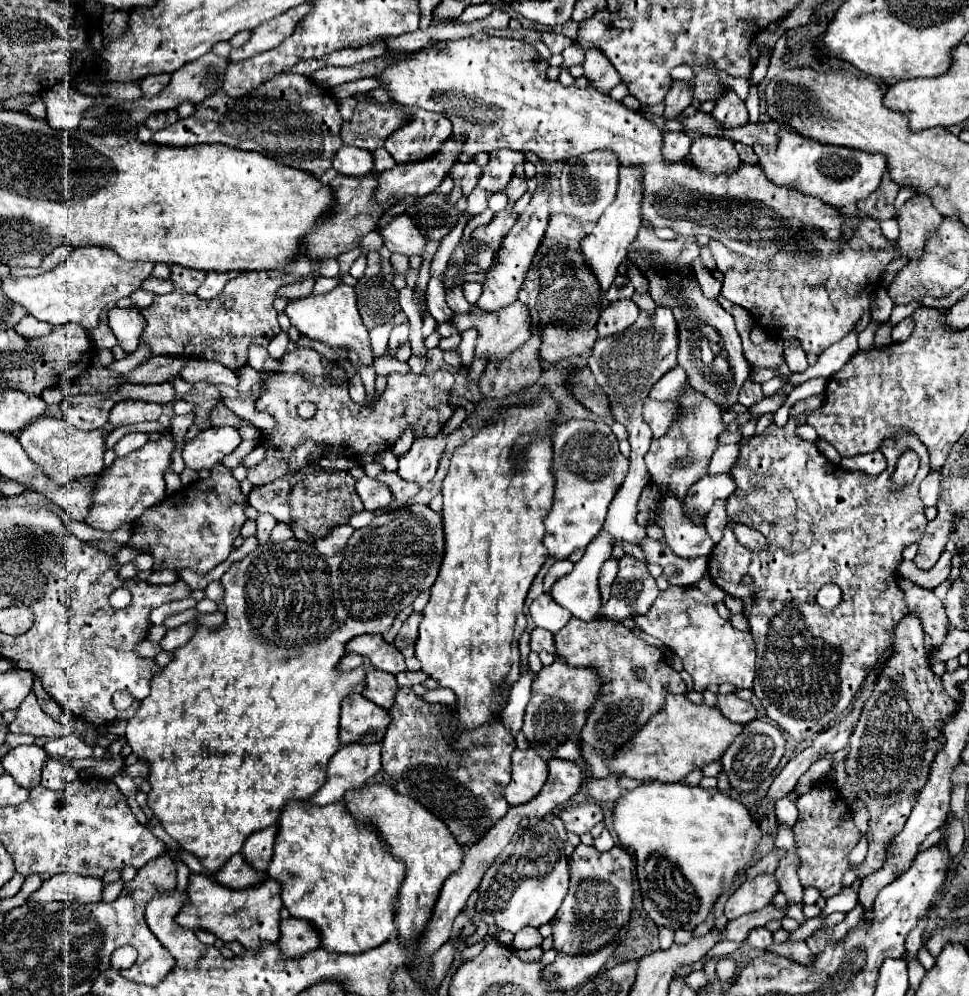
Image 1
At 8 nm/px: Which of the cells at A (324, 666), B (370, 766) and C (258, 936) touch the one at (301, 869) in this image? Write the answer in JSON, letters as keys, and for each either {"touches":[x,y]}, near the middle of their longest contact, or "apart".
{"A":{"touches":[288,802]},"B":{"touches":[324,805]},"C":{"touches":[281,888]}}

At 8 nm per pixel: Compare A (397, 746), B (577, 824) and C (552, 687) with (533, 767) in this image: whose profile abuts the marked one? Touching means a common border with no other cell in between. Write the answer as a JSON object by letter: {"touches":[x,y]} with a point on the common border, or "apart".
{"A":{"touches":[509,779]},"B":"apart","C":{"touches":[538,754]}}

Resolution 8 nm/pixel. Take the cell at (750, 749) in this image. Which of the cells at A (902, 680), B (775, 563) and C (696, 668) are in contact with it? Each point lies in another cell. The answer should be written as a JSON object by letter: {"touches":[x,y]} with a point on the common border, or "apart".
{"A":"apart","B":{"touches":[781,730]},"C":"apart"}

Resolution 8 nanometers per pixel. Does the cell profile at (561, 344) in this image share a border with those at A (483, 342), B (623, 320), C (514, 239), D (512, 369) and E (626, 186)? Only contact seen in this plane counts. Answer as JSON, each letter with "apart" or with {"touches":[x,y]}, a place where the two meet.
{"A":{"touches":[528,313]},"B":{"touches":[598,320]},"C":{"touches":[534,256]},"D":{"touches":[539,345]},"E":{"touches":[588,267]}}

